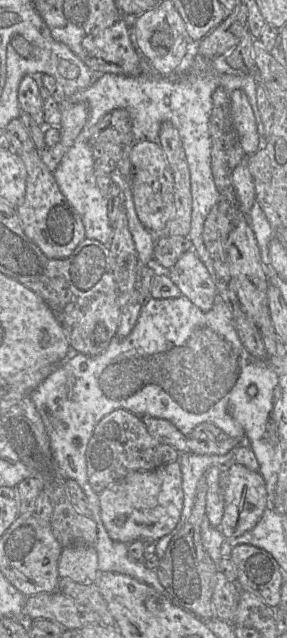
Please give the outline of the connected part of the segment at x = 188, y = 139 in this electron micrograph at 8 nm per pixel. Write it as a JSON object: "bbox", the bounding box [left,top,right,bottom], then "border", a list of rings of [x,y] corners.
{"bbox":[141,56,264,263],"border":[[[197,56],[199,64],[193,70],[205,71],[196,81],[171,80],[172,89],[164,91],[173,92],[174,95],[151,95],[153,103],[152,111],[144,111],[145,115],[145,139],[141,141],[158,142],[159,129],[164,122],[169,122],[179,133],[190,172],[190,186],[192,194],[191,228],[188,239],[192,243],[192,251],[204,263],[207,261],[207,250],[202,239],[203,223],[212,207],[219,200],[221,193],[215,186],[211,171],[211,139],[209,132],[209,117],[212,109],[212,94],[217,87],[222,87],[229,93],[235,89],[242,90],[251,102],[255,119],[259,126],[264,128],[260,112],[257,106],[256,90],[257,81],[249,73],[219,73],[211,69],[206,59]]]}

